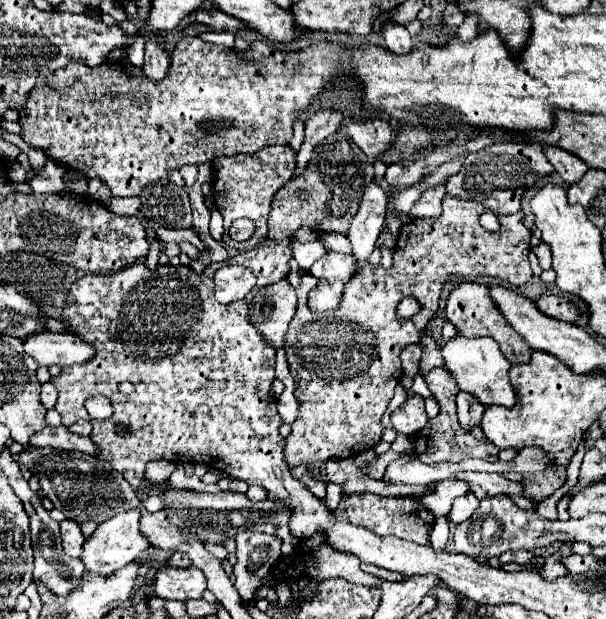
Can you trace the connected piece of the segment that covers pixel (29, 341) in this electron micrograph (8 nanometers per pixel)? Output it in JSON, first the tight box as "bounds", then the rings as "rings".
{"bounds":[23,331,95,367],"rings":[[[47,331],[47,333],[31,335],[23,339],[23,347],[39,365],[45,367],[51,365],[67,367],[73,363],[85,363],[87,359],[95,357],[95,349],[73,333],[61,335]]]}

